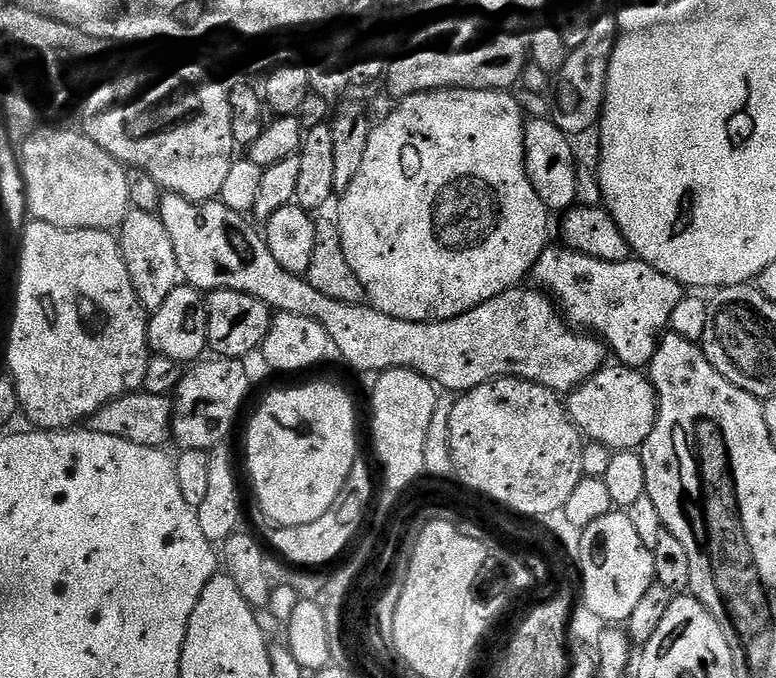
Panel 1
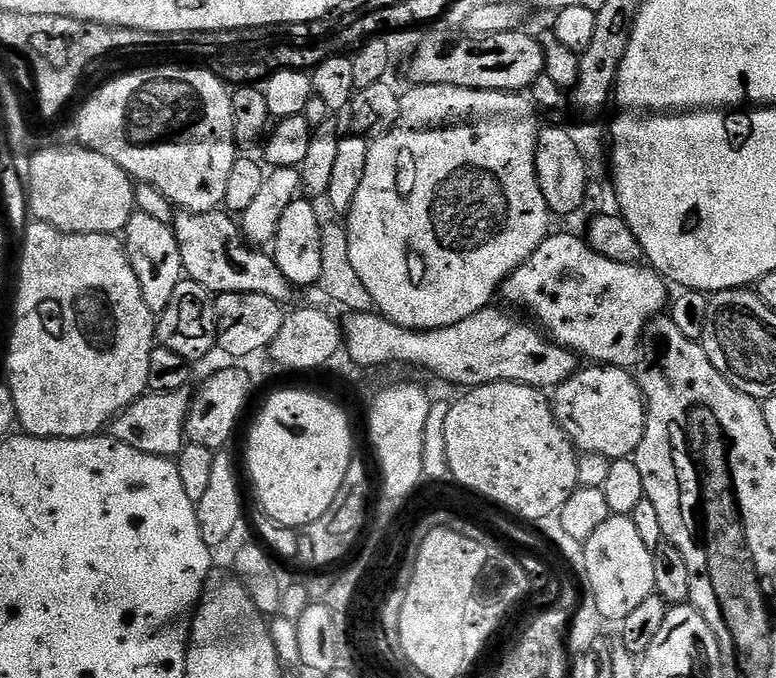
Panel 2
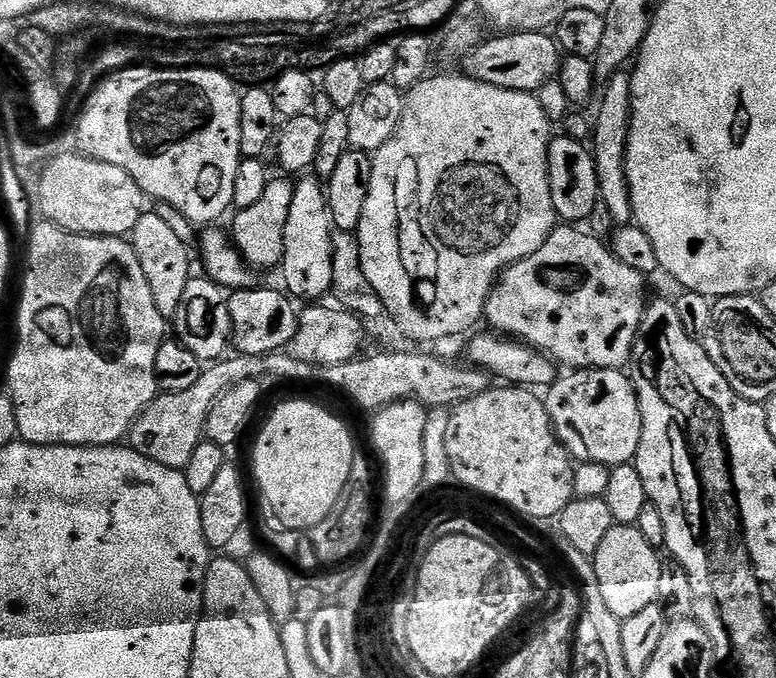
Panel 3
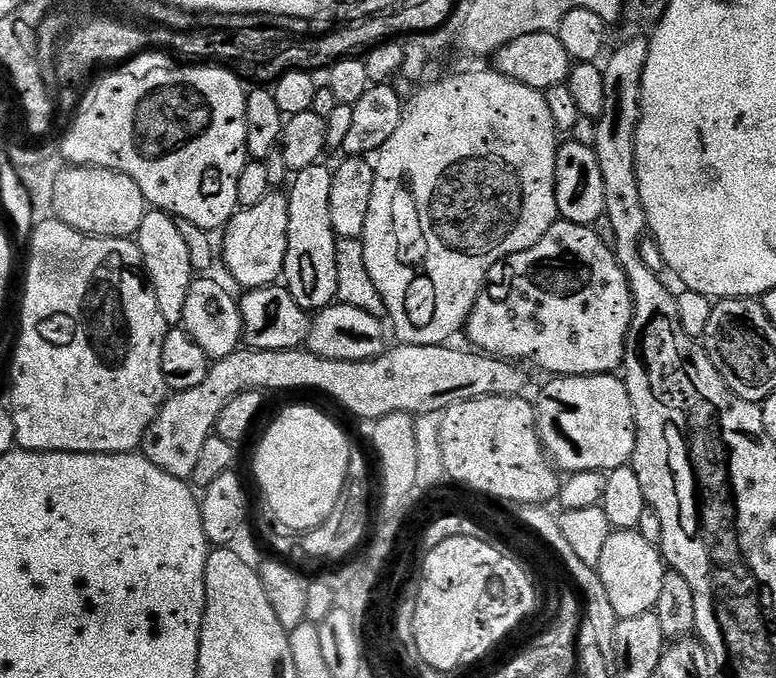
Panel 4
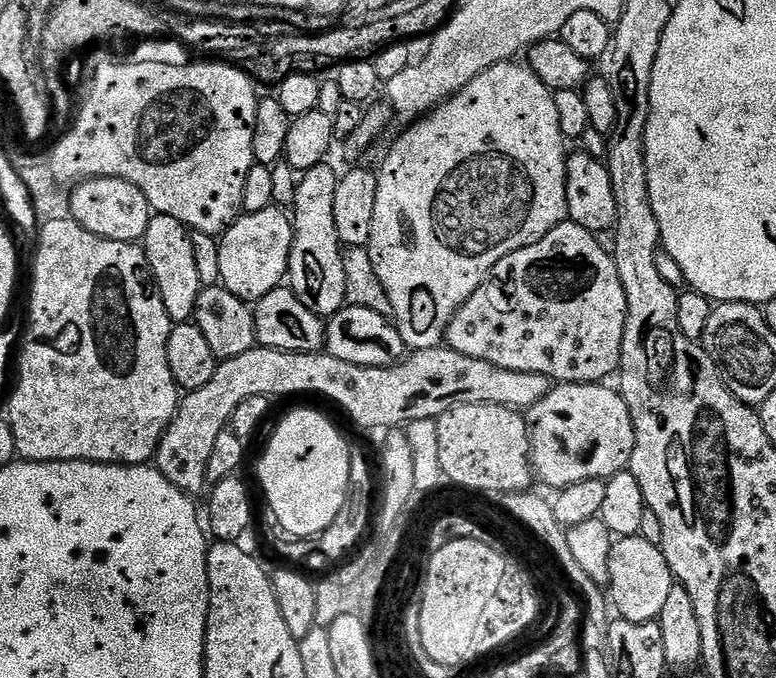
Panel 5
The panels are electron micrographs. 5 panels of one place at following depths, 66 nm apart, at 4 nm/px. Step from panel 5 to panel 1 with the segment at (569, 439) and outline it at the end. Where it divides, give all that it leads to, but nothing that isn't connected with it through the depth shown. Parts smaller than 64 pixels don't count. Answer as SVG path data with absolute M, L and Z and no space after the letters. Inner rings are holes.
M612 362L571 393L566 407L581 436L591 443L605 444L613 450L636 450L646 442L650 430L654 430L658 401L652 381L643 371Z

